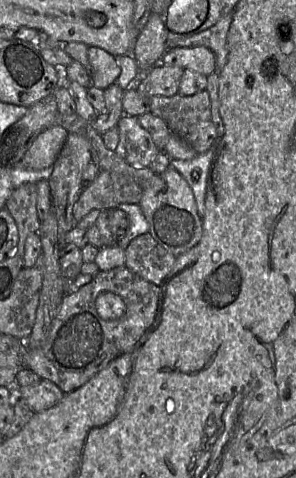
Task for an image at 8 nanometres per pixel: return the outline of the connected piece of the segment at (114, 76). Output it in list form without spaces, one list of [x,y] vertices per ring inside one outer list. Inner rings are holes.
[[[93,46],[88,47],[87,54],[91,86],[105,90],[117,81],[121,68],[114,56]]]

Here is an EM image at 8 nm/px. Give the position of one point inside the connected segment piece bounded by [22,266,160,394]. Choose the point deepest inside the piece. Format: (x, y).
(108, 317)

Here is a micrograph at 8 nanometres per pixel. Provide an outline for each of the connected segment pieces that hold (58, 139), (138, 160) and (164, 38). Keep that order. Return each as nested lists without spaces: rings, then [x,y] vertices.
[[[59,125],[46,129],[36,137],[20,163],[31,170],[42,170],[53,166],[67,135],[68,132]]]
[[[122,116],[117,129],[119,143],[115,153],[132,167],[149,167],[160,151],[149,132],[140,125],[138,118]]]
[[[151,12],[132,51],[140,72],[146,73],[160,63],[162,56],[170,48],[168,33],[163,15]]]

